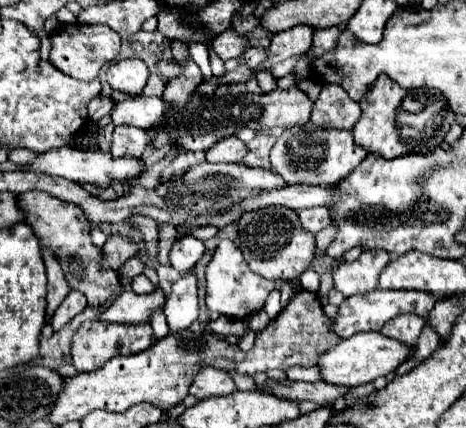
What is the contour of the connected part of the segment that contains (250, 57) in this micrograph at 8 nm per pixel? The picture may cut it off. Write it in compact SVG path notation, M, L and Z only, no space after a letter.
M249 48L245 54L245 62L247 62L247 66L249 68L253 68L253 70L257 70L259 68L259 64L267 58L267 48Z

